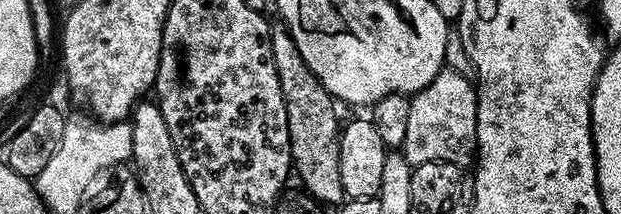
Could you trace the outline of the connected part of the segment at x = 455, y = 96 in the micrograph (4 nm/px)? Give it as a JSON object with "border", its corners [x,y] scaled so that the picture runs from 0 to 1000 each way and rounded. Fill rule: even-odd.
{"border":[[[715,318],[704,355],[697,355],[697,374],[691,374],[691,393],[684,393],[684,411],[660,444],[660,467],[655,626],[646,710],[663,785],[692,757],[721,757],[731,776],[757,780],[767,752],[771,696],[771,449],[760,369],[734,327]]]}

